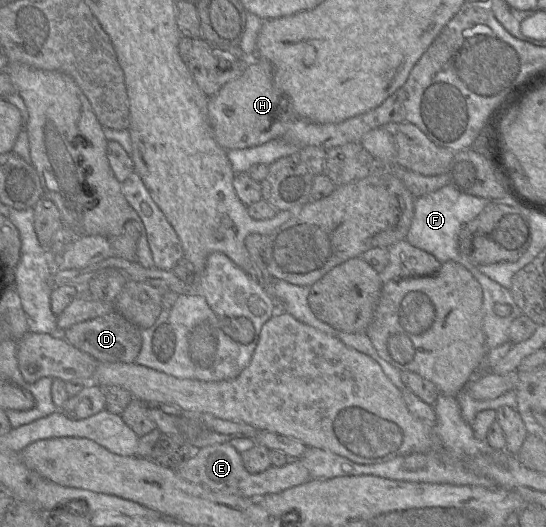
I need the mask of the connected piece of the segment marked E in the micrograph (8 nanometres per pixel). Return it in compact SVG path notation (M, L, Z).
M229 443L209 445L198 450L177 469L186 480L201 484L216 492L258 499L307 482L310 475L302 461L290 459L284 466L270 466L263 472L252 474L243 464L241 454Z

